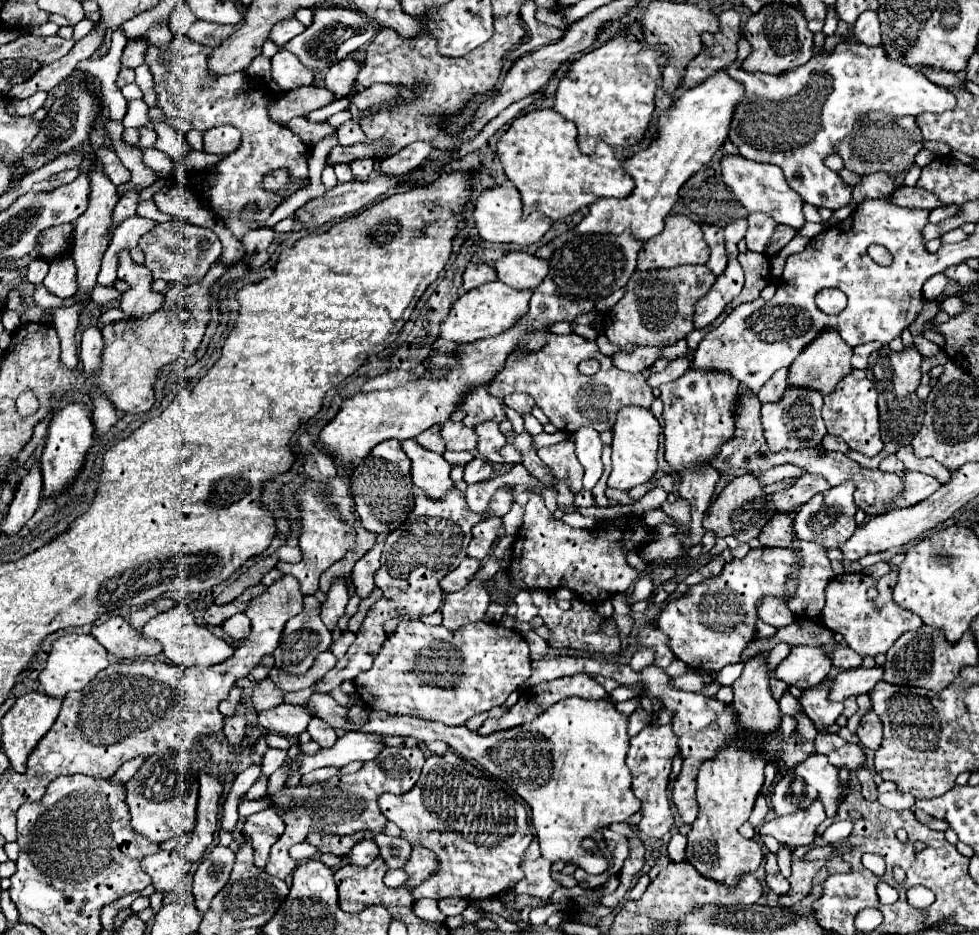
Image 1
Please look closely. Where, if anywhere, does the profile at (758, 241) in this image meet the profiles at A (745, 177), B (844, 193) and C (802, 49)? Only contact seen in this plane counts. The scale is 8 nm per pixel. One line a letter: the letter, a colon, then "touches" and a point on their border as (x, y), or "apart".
A: touches (765, 215)
B: apart
C: apart

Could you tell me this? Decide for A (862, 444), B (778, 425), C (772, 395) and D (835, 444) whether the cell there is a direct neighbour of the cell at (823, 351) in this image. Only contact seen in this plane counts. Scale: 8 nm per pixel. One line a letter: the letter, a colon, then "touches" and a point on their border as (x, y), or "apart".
A: touches (838, 383)
B: touches (807, 388)
C: touches (786, 378)
D: apart

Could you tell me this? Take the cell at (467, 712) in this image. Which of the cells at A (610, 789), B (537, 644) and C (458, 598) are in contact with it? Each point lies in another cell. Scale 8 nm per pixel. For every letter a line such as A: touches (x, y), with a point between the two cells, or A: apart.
A: touches (417, 717)
B: touches (528, 648)
C: touches (459, 627)

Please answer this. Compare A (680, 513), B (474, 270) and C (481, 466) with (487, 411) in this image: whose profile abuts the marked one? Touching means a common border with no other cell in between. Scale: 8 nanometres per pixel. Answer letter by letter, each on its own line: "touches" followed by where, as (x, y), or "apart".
A: apart
B: apart
C: apart

